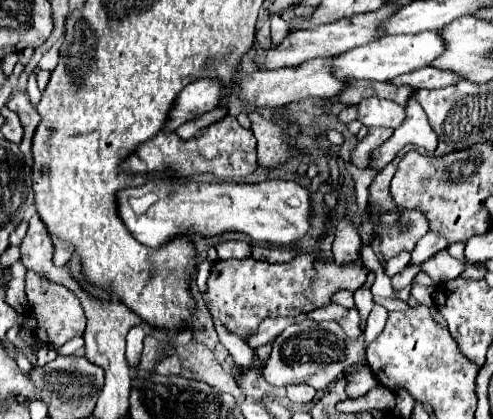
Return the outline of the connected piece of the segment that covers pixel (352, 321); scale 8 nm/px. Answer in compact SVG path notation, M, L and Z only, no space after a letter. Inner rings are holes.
M351 308L349 310L349 316L345 318L345 320L339 320L339 324L343 326L343 330L345 330L345 334L349 338L356 339L361 334L363 334L363 330L361 330L361 316L359 316L359 310L357 308Z

